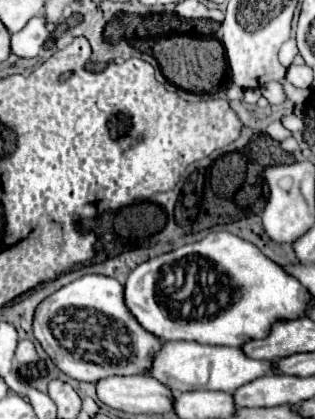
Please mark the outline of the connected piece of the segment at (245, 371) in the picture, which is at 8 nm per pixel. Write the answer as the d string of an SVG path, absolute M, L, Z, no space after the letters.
M162 341L160 349L152 355L148 375L164 383L172 391L226 391L234 393L240 385L254 381L272 371L270 361L246 357L238 347L200 345L192 341Z

